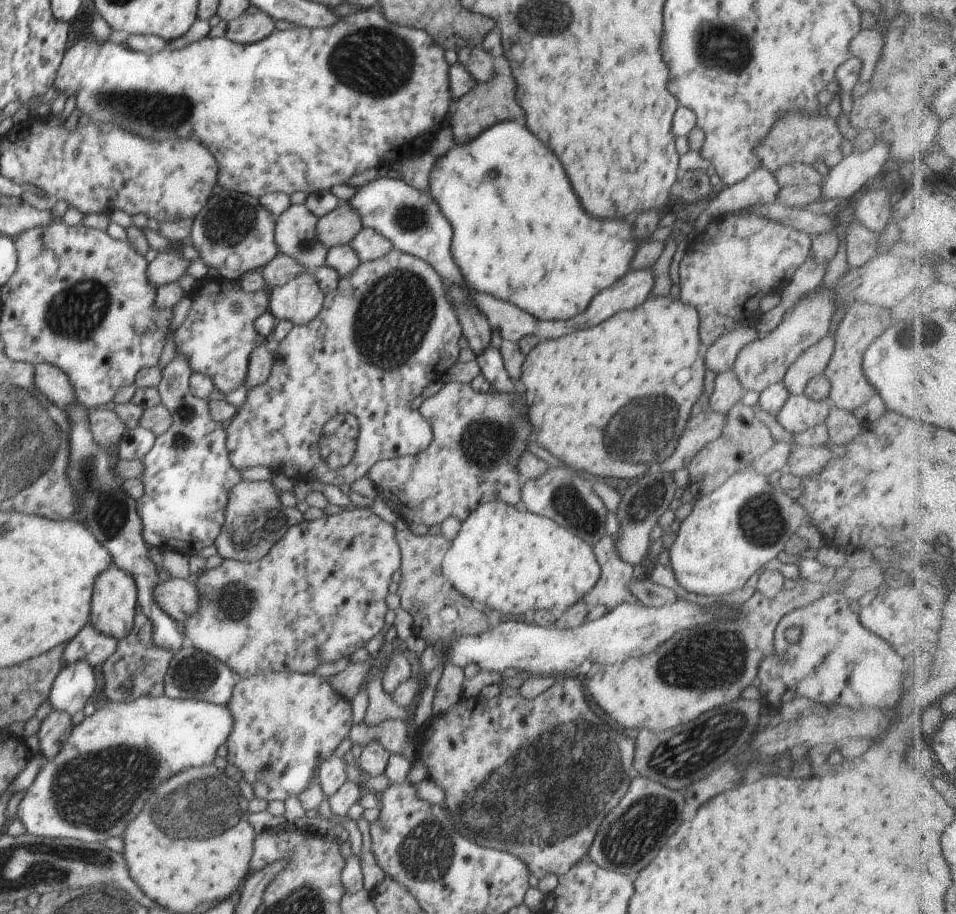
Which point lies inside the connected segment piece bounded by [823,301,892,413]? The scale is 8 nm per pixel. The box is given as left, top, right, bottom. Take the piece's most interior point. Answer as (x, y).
(862, 323)

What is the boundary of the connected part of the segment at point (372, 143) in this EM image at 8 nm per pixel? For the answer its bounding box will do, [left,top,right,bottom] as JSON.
[54,6,450,200]

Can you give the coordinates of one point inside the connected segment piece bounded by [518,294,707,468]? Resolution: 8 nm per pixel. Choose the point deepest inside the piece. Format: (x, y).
(572, 386)

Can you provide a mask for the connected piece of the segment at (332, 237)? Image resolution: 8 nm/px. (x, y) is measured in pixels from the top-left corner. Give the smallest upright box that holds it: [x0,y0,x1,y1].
[315,201,362,250]

